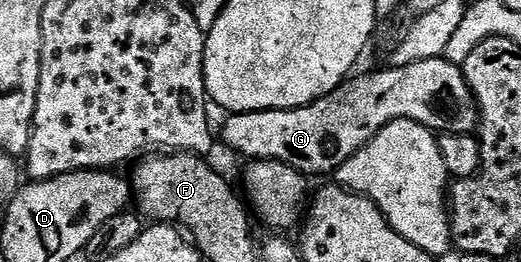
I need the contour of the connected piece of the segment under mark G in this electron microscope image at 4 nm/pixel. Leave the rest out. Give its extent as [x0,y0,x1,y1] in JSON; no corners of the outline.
[220,56,480,178]

